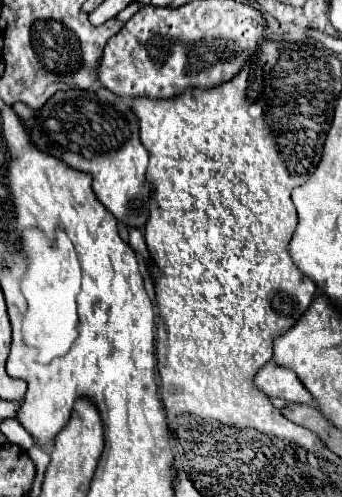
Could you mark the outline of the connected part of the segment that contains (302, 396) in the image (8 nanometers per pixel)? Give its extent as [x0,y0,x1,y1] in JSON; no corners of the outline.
[254,361,314,405]

